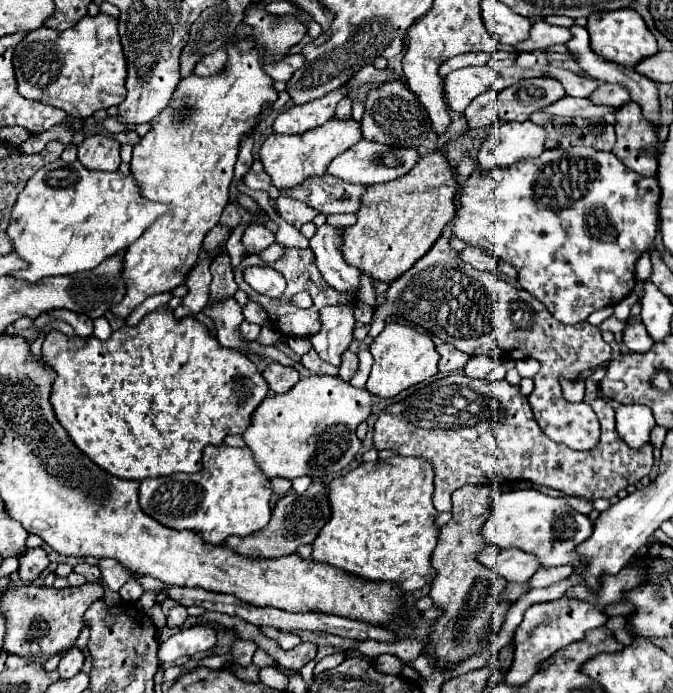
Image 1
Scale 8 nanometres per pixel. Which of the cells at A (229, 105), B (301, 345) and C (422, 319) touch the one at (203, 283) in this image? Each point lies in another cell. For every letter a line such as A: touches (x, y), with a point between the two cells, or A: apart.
A: touches (190, 270)
B: apart
C: apart

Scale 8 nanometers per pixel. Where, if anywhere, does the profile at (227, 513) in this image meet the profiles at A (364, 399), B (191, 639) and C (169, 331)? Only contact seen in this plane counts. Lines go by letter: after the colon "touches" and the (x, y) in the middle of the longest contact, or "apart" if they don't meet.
A: touches (256, 464)
B: apart
C: touches (185, 472)

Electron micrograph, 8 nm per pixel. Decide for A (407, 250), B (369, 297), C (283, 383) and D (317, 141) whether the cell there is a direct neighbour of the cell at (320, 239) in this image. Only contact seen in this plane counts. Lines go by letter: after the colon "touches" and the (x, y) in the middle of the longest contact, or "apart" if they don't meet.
A: touches (342, 253)
B: touches (359, 284)
C: apart
D: apart

